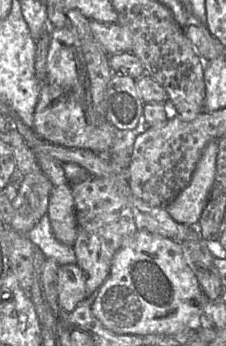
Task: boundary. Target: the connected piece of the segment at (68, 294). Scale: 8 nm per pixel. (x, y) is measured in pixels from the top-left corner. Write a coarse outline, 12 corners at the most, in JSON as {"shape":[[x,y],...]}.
{"shape":[[77,264],[57,274],[58,304],[72,312],[87,298],[86,277]]}

